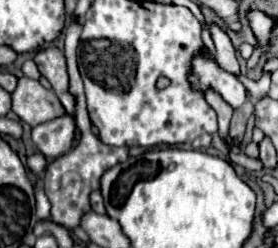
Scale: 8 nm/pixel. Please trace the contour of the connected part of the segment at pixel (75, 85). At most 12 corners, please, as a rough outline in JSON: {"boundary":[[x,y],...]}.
{"boundary":[[83,20],[65,28],[69,92],[81,140],[45,168],[51,220],[73,230],[105,170],[121,162],[87,116],[75,50]]}

